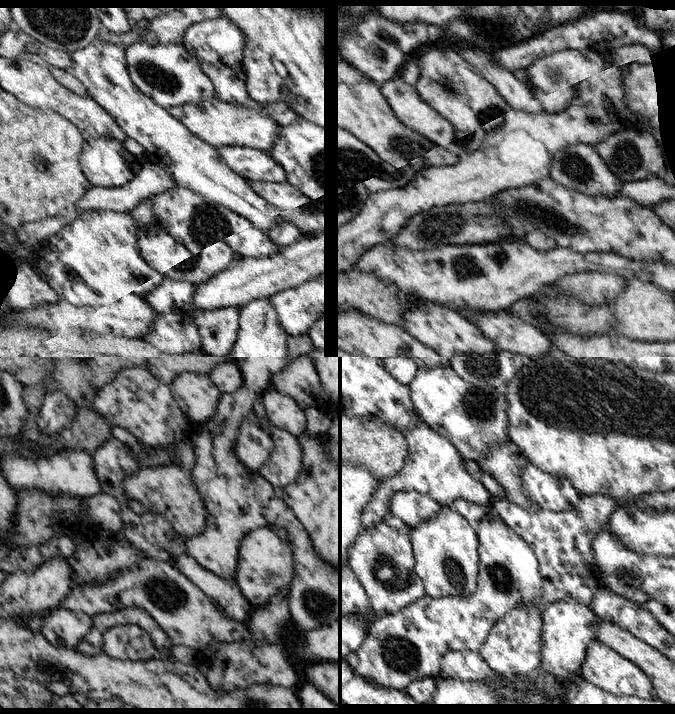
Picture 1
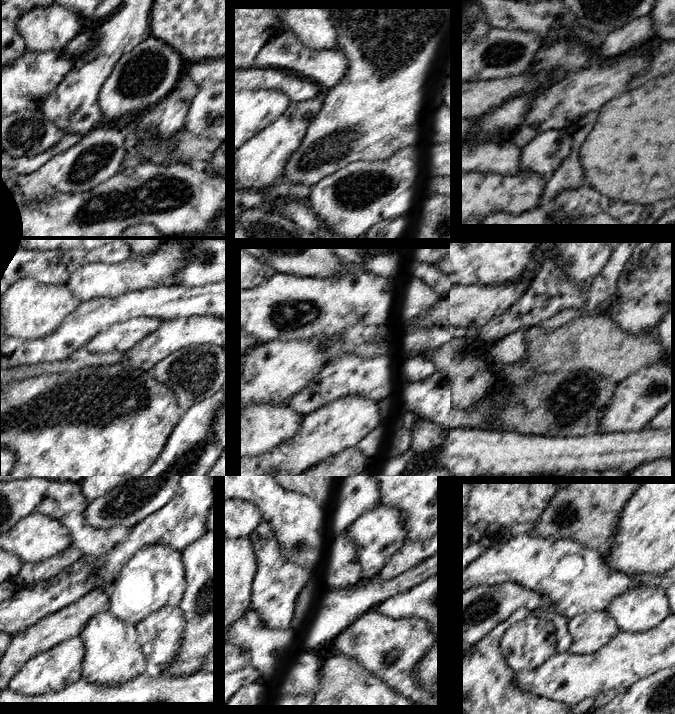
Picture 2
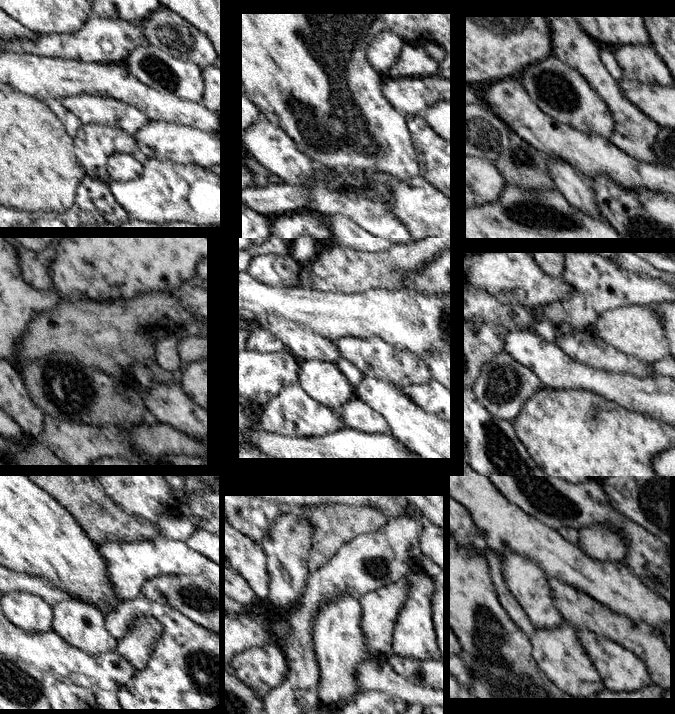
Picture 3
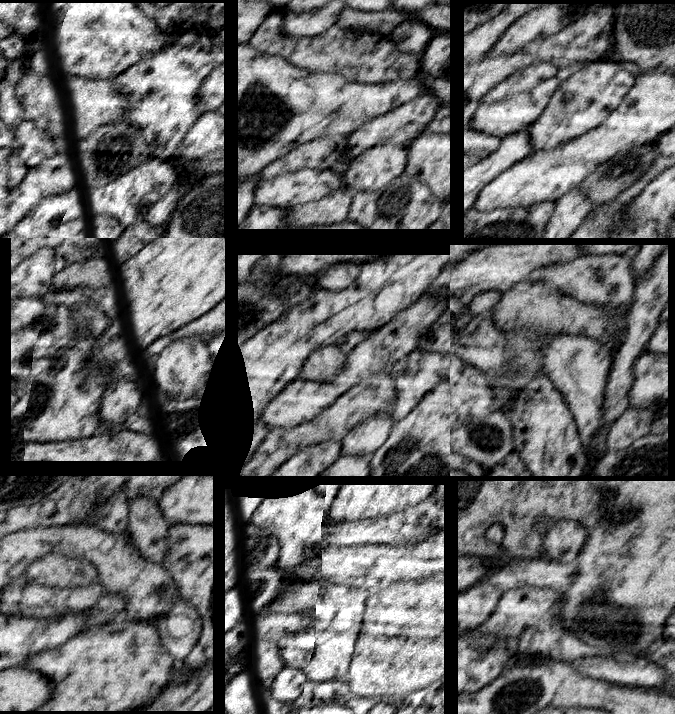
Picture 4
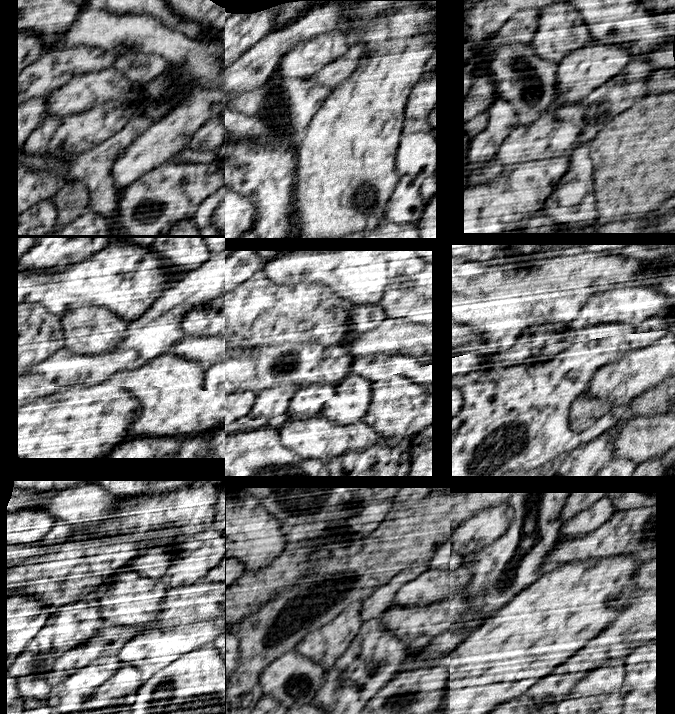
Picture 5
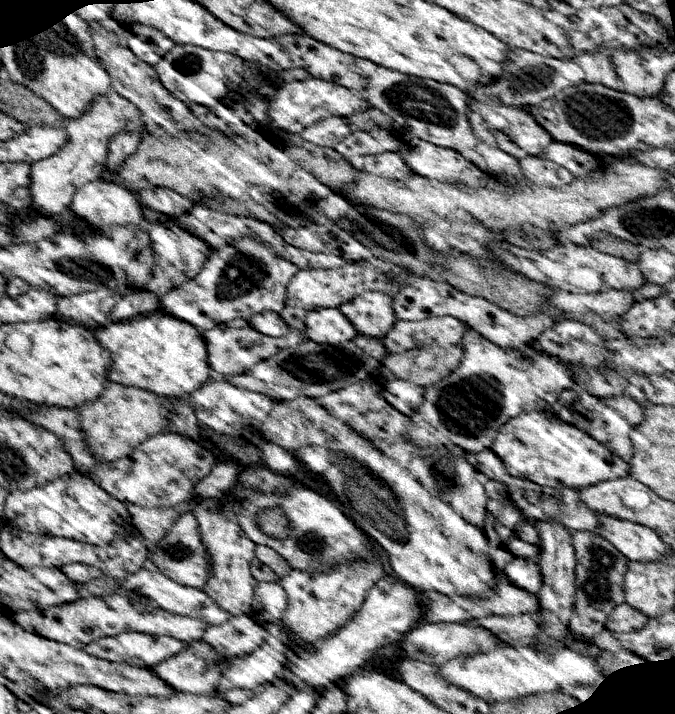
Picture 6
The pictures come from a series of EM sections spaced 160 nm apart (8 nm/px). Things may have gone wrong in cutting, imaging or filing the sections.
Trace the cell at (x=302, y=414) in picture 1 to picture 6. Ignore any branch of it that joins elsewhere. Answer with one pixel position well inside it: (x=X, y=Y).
(x=326, y=326)

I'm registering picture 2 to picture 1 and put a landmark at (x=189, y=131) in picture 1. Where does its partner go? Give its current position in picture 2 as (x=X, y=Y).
(x=469, y=109)

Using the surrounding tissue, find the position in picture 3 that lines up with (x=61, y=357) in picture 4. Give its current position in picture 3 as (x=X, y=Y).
(x=191, y=625)

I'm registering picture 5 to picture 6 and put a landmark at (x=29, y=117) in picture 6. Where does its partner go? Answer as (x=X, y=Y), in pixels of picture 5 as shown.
(x=137, y=679)

